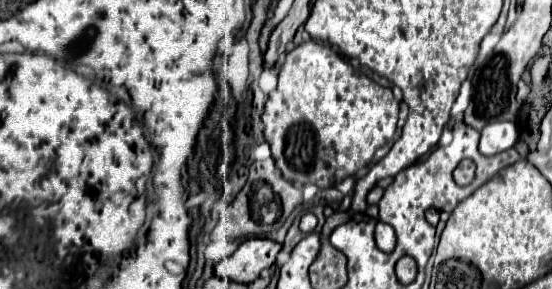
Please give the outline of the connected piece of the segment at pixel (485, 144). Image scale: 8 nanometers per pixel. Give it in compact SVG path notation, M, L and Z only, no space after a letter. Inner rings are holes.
M491 122L481 130L481 140L479 140L479 152L483 156L493 156L503 150L509 150L519 132L513 122Z

